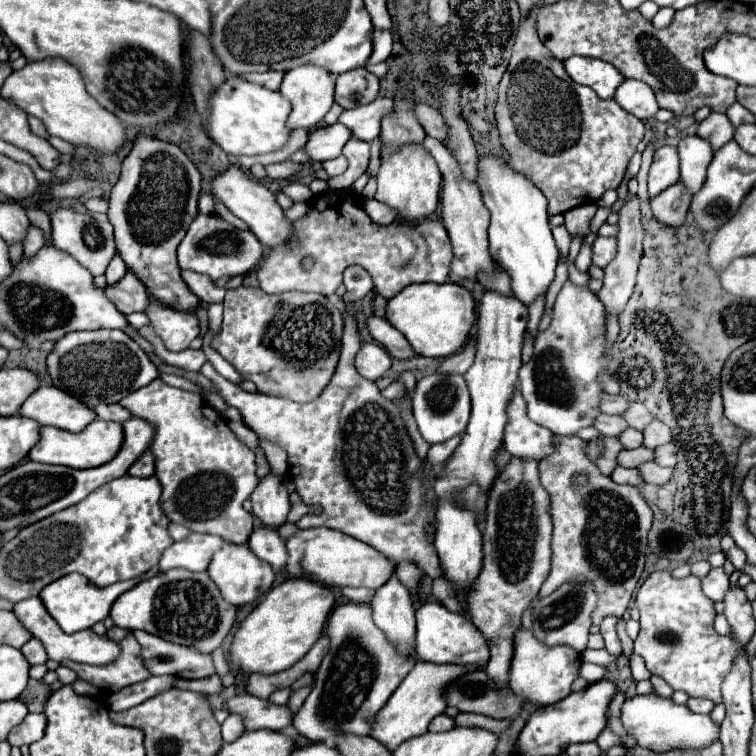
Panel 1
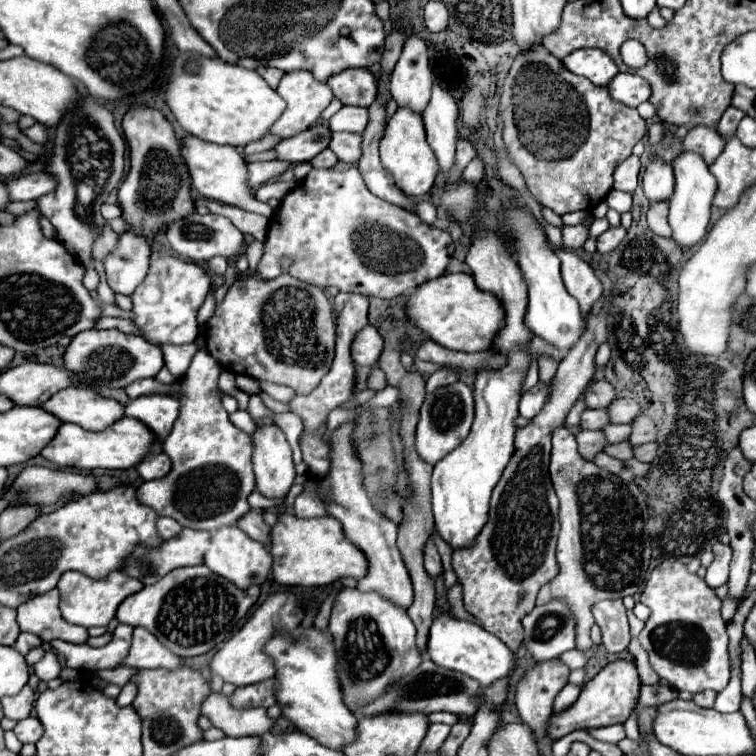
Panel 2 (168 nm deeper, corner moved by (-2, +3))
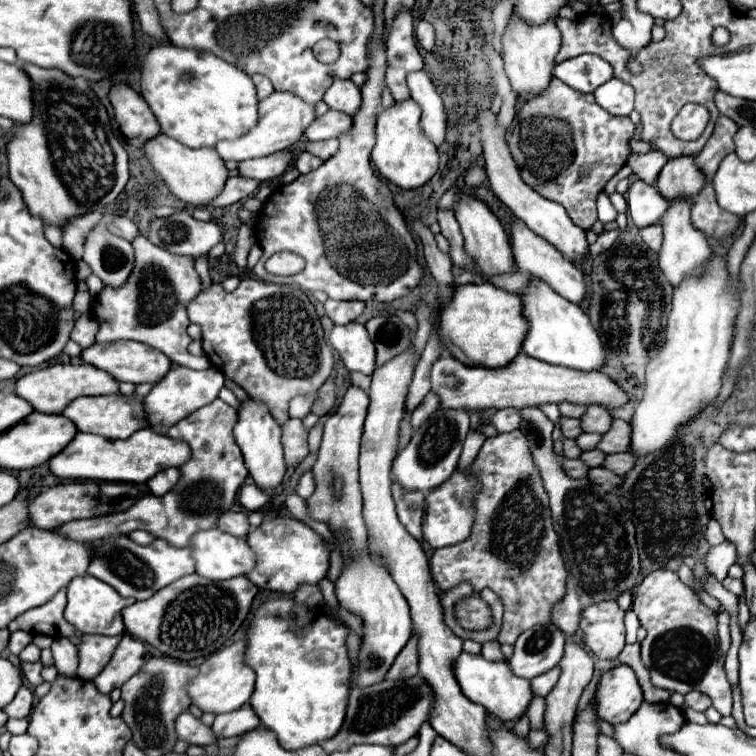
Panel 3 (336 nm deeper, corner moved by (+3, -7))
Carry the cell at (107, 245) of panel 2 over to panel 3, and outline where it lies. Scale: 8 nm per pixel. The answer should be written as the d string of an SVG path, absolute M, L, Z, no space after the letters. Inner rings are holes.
M93 210L89 214L71 218L69 222L65 222L61 226L63 232L63 248L75 258L81 260L81 248L85 242L85 232L89 232L89 228L93 228L93 224L97 224L97 220L101 220L103 212L101 210Z

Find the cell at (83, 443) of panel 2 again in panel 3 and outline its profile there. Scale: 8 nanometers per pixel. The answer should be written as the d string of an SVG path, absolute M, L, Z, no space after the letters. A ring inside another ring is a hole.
M143 428L135 432L129 440L105 440L103 436L77 434L73 442L49 460L49 468L59 478L69 480L99 480L99 482L131 482L145 484L157 472L185 464L191 458L191 448L183 440L169 438L167 434L157 434L153 428Z

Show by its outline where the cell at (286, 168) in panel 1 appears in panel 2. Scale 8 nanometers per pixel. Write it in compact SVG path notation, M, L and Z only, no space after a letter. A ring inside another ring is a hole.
M270 160L270 162L250 162L248 164L248 182L252 188L266 184L268 180L278 178L284 170L288 170L290 162L284 160Z

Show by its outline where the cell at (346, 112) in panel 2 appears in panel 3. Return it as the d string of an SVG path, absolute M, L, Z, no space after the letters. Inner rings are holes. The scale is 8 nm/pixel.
M327 110L323 116L317 116L305 130L307 140L327 140L337 138L341 132L351 128L351 116L337 110Z

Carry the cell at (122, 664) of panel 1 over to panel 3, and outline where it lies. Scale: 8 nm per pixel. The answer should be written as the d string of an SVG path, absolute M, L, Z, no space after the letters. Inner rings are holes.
M83 634L79 644L77 676L85 680L93 680L101 672L101 668L109 662L113 648L117 648L117 640L121 640L121 636L109 638L101 634Z

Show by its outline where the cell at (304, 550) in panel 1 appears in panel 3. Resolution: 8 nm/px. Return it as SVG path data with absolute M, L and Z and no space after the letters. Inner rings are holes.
M277 516L273 520L267 520L255 530L251 530L245 540L257 558L257 564L247 574L247 578L259 588L281 592L281 594L293 594L299 588L299 584L303 582L317 584L321 578L327 576L329 550L325 548L317 532L313 532L309 526L305 526L295 518Z

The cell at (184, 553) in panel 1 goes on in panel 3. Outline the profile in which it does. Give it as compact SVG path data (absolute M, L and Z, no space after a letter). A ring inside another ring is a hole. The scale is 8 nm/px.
M115 536L97 540L93 544L91 564L87 572L113 586L125 598L131 596L135 600L147 600L167 584L187 574L193 574L195 568L193 568L193 558L189 556L189 548L173 548L165 544L165 540L153 540L149 546L139 546L127 536Z

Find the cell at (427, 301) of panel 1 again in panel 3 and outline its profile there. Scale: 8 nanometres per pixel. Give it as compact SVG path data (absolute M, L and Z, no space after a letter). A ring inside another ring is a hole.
M489 282L457 286L449 304L445 304L445 310L441 312L441 334L445 336L447 350L469 366L509 366L521 352L527 332L529 322L523 316L521 298L517 294L509 294L507 290L499 290Z

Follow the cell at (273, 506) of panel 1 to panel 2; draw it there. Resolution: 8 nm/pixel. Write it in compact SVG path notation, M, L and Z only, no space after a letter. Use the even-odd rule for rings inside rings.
M272 424L258 428L252 436L252 442L256 490L270 500L282 500L288 494L296 476L292 464L292 450L284 434L278 426Z

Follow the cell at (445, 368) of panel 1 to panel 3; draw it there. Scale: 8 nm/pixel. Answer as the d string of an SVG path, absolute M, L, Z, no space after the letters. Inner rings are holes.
M429 392L429 394L425 396L425 400L413 410L413 414L411 414L411 428L417 430L437 408L439 408L437 396L433 396L433 392Z

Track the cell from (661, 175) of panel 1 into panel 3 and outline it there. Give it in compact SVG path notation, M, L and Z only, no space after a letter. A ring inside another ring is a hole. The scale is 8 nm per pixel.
M637 180L629 186L629 190L625 192L625 198L629 204L631 220L633 220L633 224L637 224L637 228L657 224L661 220L661 216L665 214L665 210L669 208L669 202L659 196L657 188L649 186L641 180Z

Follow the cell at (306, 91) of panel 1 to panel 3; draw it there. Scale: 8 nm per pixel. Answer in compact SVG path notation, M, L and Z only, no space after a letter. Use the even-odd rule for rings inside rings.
M273 92L269 98L259 102L257 114L259 114L259 120L257 120L255 128L251 128L249 132L245 132L237 140L221 140L215 146L217 154L223 160L243 162L243 160L249 160L249 158L261 158L261 156L269 156L273 152L287 150L289 146L293 146L303 136L305 128L313 122L315 106L301 102L299 96L293 96L289 92Z

